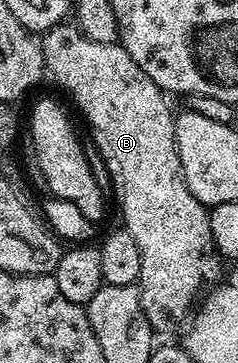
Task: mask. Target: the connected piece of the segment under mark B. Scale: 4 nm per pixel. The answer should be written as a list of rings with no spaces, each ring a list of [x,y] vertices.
[[[60,25],[42,36],[46,74],[50,78],[52,75],[71,94],[72,101],[79,106],[80,113],[92,127],[95,147],[103,158],[103,167],[111,178],[111,187],[115,190],[115,199],[123,214],[122,226],[133,233],[133,241],[137,241],[137,250],[141,252],[141,273],[137,286],[141,309],[145,309],[149,325],[156,333],[175,331],[188,322],[204,288],[214,284],[221,275],[221,256],[209,229],[208,208],[197,201],[197,197],[189,193],[189,185],[185,185],[181,157],[175,144],[176,116],[173,111],[171,115],[165,92],[148,77],[141,65],[137,65],[137,61],[133,61],[133,57],[129,57],[129,53],[125,53],[118,42],[93,41],[80,33],[78,26],[67,26]]]

